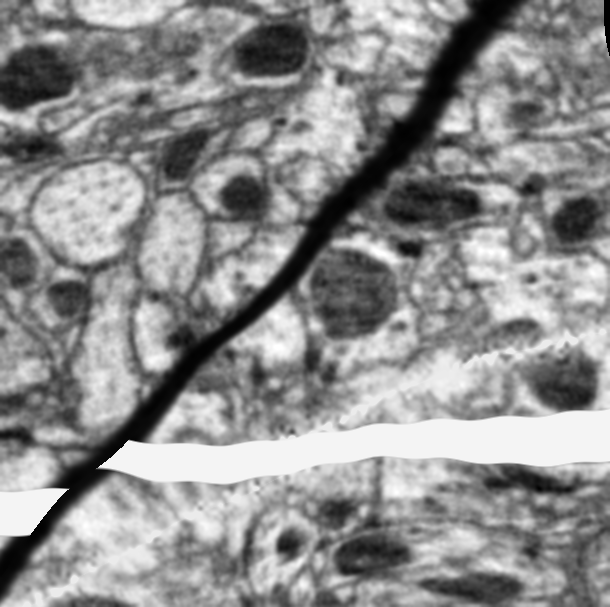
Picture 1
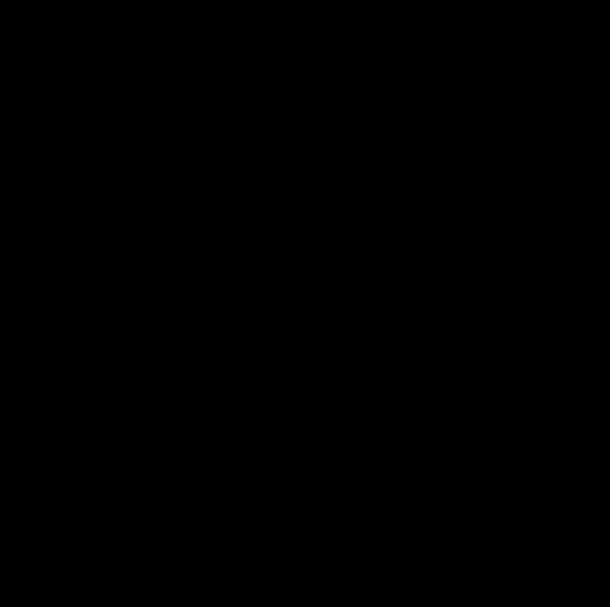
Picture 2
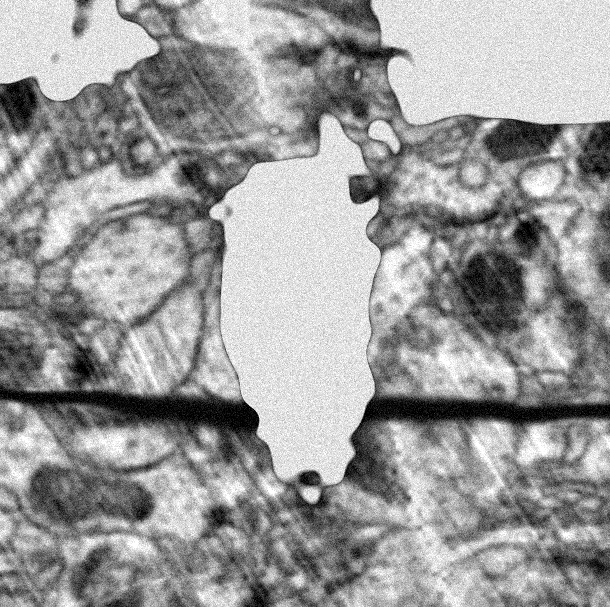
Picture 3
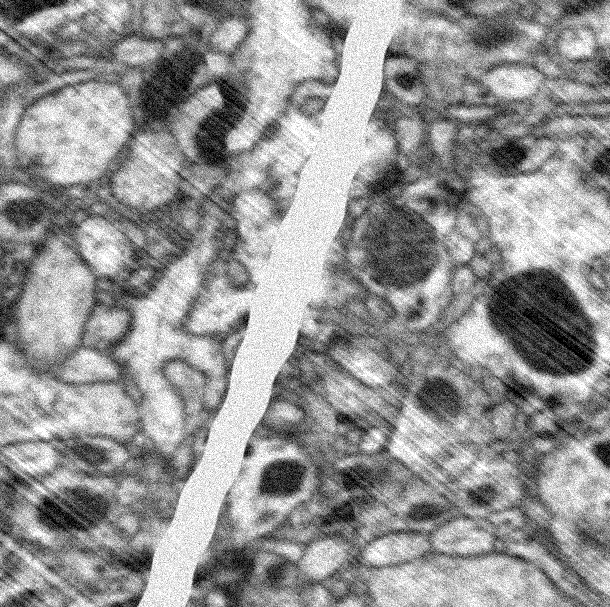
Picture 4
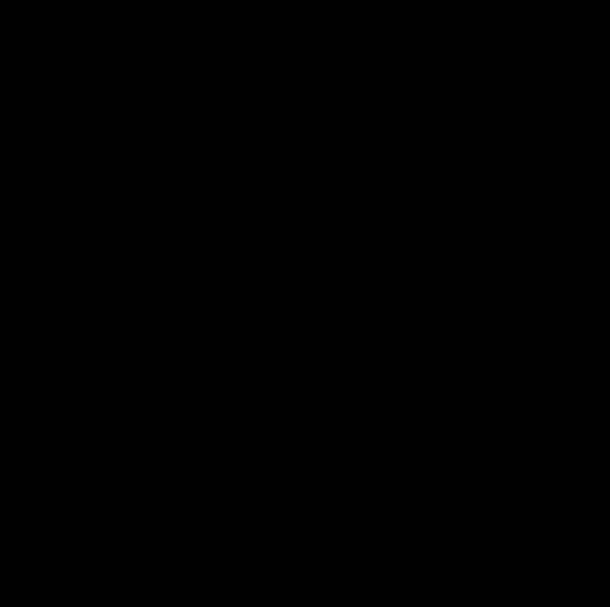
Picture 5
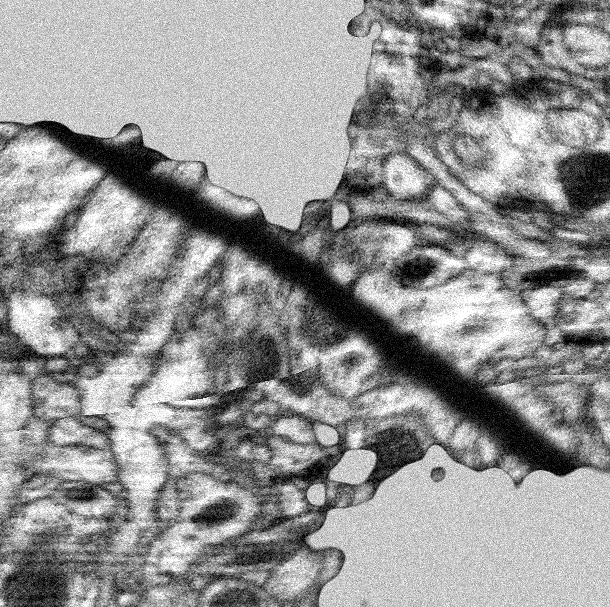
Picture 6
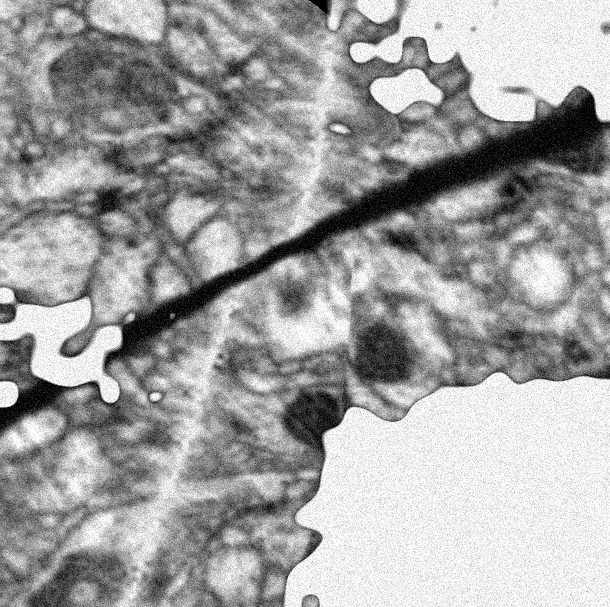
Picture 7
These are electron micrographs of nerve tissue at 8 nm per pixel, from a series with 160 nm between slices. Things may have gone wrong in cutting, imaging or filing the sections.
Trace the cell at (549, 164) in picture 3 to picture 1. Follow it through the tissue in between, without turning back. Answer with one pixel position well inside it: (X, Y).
(453, 115)

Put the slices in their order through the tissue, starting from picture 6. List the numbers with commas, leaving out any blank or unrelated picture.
6, 4, 1, 3, 7

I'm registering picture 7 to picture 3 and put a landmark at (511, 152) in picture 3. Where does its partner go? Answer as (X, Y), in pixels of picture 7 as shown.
(493, 126)

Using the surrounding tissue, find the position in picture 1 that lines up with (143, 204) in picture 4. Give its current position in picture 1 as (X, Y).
(173, 269)

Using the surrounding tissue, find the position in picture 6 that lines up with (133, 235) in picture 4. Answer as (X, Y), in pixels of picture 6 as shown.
(78, 308)

